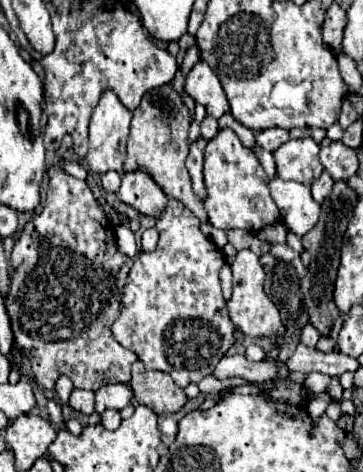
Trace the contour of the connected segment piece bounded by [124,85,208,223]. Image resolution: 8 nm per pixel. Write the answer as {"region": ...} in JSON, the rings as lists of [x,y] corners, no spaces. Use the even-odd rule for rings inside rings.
{"region":[[[162,85],[158,89],[148,91],[142,97],[142,103],[132,111],[132,125],[128,137],[128,153],[124,161],[124,171],[144,169],[160,187],[166,191],[168,197],[182,201],[202,223],[206,219],[206,211],[202,209],[202,201],[194,195],[190,175],[186,169],[186,155],[188,155],[188,127],[190,115],[184,101],[172,89],[172,85]]]}

